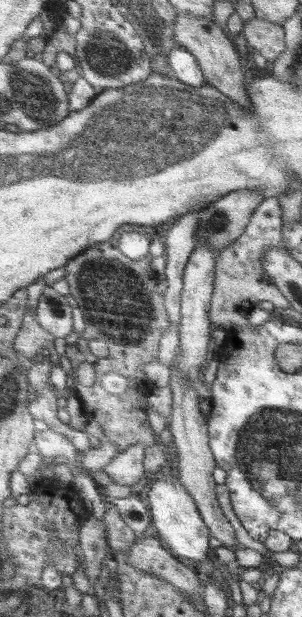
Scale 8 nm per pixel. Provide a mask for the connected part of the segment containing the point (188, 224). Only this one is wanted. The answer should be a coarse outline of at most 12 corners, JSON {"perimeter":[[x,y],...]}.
{"perimeter":[[198,211],[163,235],[169,326],[181,323],[183,274],[196,246]]}

